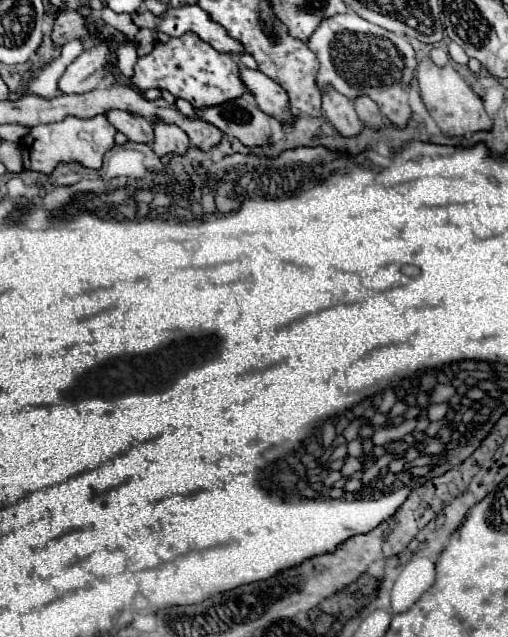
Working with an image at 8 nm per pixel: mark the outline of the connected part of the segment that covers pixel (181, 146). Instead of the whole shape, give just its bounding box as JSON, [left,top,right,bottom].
[151,123,189,157]

